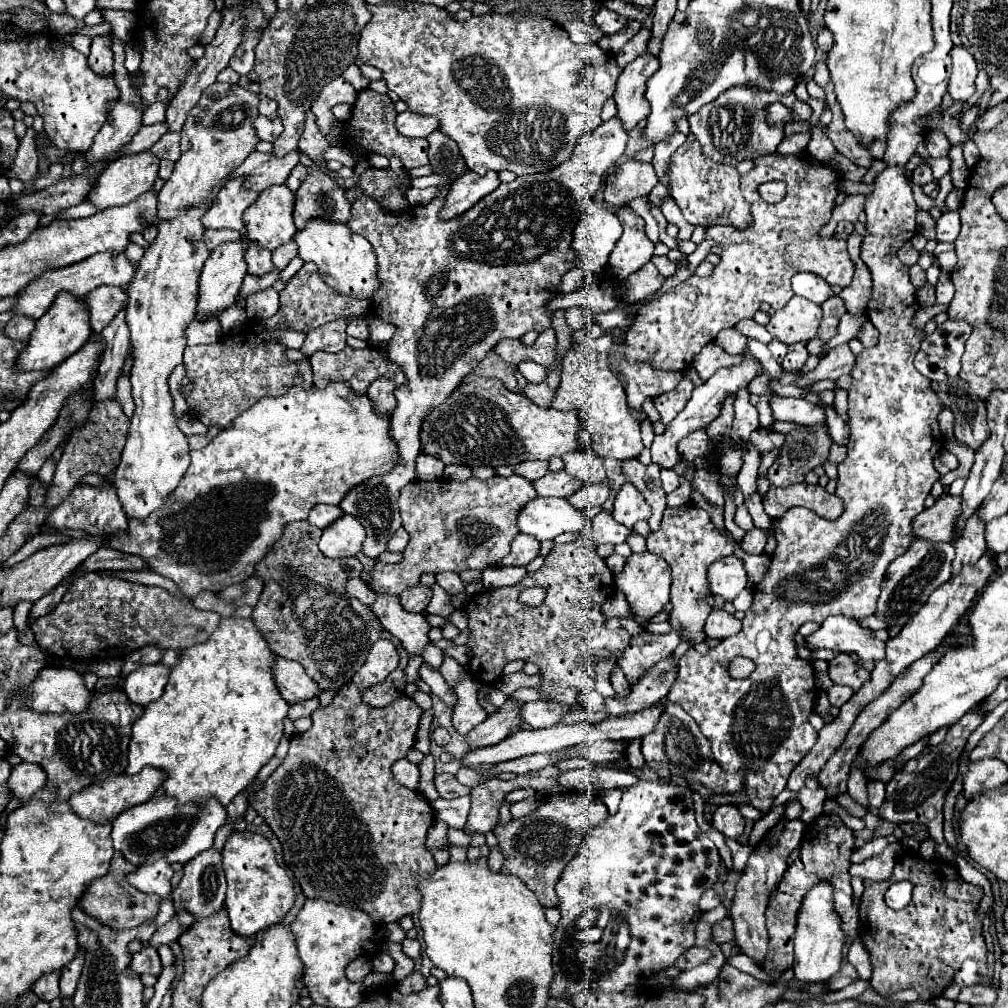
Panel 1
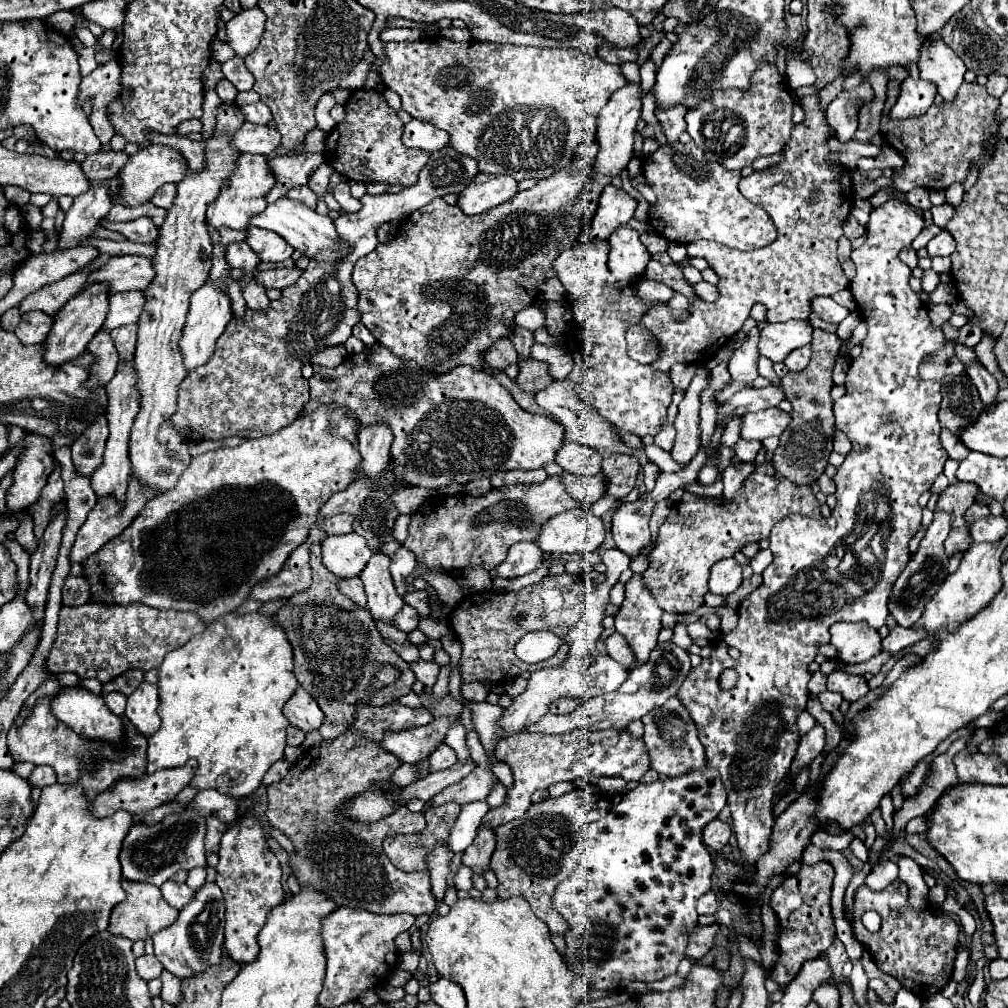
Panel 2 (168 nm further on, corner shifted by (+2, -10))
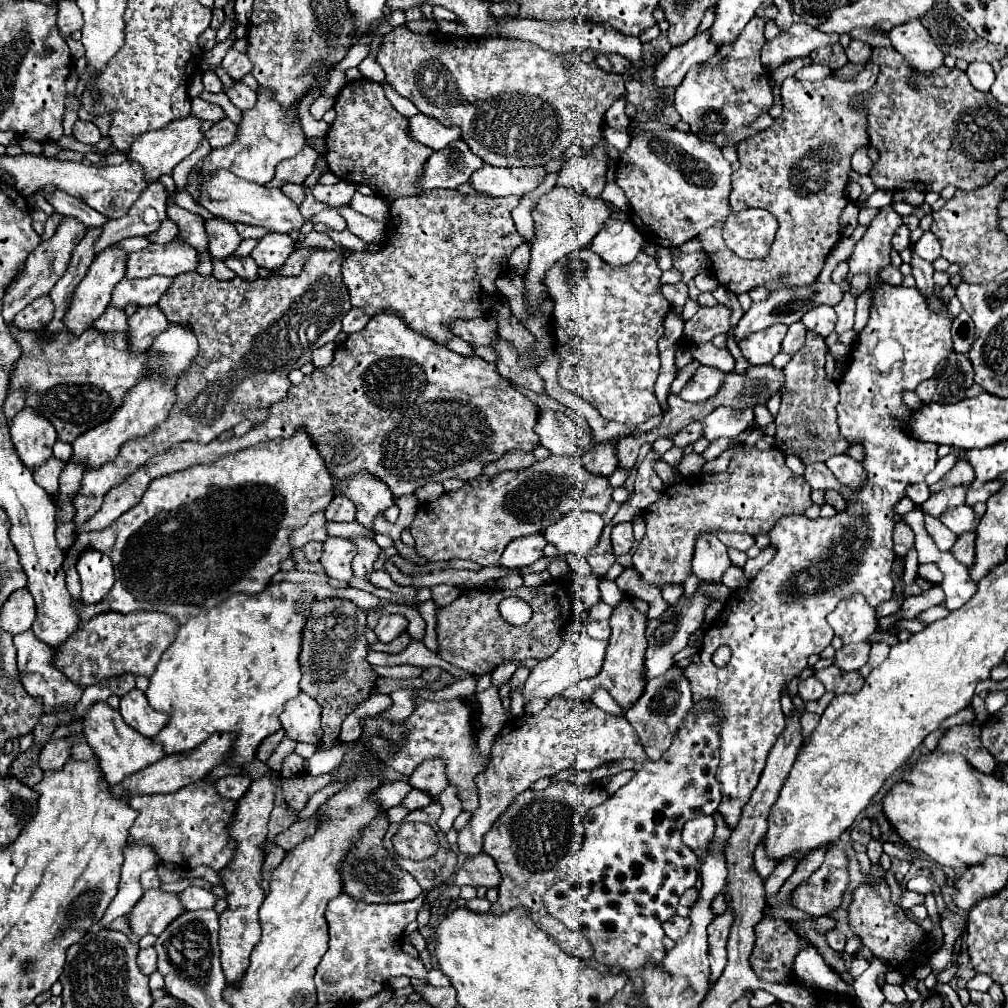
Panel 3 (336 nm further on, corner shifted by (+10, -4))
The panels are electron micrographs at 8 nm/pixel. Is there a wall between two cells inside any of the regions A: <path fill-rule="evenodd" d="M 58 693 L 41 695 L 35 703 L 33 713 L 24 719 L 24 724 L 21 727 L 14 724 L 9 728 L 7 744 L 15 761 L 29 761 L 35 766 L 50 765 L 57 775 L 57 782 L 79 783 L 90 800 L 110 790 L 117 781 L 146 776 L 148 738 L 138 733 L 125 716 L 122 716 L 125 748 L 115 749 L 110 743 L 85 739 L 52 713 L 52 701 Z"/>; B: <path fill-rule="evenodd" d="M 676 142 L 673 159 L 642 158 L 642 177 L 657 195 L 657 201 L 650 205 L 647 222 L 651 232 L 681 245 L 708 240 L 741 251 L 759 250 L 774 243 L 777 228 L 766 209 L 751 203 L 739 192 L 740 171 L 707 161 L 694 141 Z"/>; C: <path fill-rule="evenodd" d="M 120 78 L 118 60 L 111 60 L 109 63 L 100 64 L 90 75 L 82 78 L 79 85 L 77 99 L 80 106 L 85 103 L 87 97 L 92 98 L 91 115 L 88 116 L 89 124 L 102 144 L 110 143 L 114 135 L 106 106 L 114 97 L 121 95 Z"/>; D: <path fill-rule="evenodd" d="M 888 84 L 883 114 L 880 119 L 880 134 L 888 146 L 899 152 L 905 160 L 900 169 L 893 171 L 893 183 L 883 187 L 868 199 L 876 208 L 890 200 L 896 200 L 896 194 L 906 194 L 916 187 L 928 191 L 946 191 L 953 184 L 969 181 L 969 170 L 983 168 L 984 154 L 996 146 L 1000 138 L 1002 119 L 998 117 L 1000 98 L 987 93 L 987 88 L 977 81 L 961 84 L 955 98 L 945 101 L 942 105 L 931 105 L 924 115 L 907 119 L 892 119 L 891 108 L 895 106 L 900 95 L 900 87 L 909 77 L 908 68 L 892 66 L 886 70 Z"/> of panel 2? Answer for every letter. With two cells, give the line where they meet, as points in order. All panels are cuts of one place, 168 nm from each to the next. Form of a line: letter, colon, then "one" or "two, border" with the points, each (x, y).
A: one
B: one
C: one
D: one

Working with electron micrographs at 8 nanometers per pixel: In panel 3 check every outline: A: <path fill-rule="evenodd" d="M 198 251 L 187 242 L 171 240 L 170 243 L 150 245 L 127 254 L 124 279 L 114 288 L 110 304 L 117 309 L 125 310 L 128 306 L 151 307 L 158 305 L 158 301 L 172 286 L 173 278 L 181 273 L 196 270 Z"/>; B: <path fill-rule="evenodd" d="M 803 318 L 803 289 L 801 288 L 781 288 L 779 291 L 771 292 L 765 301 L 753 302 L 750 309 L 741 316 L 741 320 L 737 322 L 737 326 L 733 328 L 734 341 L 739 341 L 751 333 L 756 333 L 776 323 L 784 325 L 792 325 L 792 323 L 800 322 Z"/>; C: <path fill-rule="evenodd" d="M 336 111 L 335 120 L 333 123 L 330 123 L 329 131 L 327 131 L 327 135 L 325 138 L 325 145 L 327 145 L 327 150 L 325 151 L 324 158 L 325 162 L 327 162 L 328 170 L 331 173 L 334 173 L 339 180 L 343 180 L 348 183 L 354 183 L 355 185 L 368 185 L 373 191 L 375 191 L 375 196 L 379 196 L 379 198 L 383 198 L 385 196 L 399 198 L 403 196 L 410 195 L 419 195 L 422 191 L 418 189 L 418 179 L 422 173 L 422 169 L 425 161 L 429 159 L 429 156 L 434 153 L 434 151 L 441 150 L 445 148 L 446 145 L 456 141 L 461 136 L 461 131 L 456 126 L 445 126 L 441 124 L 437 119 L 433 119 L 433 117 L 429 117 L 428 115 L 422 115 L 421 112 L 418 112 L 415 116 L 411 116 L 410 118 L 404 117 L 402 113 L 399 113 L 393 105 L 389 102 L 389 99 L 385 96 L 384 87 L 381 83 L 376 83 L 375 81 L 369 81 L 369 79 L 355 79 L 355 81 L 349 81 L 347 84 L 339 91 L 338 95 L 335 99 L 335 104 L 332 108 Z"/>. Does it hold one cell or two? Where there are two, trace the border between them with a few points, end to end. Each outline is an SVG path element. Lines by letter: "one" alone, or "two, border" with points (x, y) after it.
A: two, border (124, 278), (146, 277), (153, 274), (161, 274), (172, 278)
B: one
C: two, border (408, 118), (408, 134), (413, 139), (434, 150)

